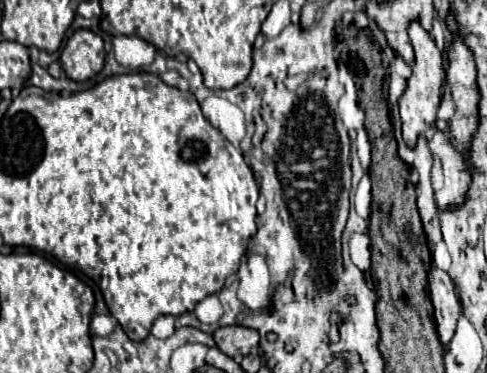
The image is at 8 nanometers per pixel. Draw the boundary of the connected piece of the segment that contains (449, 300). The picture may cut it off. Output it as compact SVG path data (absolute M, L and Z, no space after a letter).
M434 267L428 273L428 287L430 287L432 305L434 305L438 337L446 345L446 343L450 343L450 339L456 331L458 317L460 317L460 303L456 297L454 281L450 279L448 273Z

